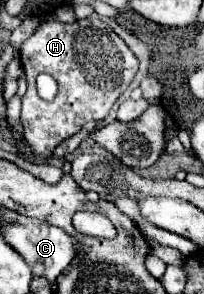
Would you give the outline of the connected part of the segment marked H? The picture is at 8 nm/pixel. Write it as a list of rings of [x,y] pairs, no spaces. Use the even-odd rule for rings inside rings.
[[[87,18],[73,24],[55,20],[39,24],[37,32],[21,48],[21,64],[27,78],[27,92],[21,110],[23,136],[37,156],[49,158],[57,144],[77,134],[87,122],[103,120],[109,114],[115,100],[131,84],[139,60],[109,24]],[[41,72],[51,74],[59,84],[59,92],[51,102],[37,96],[35,76]]]

